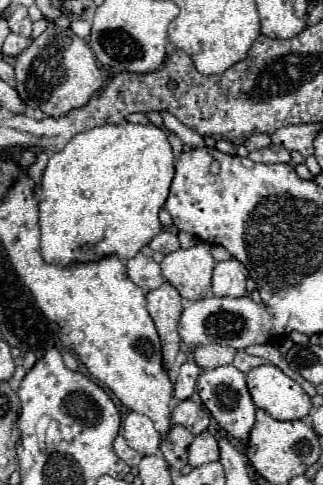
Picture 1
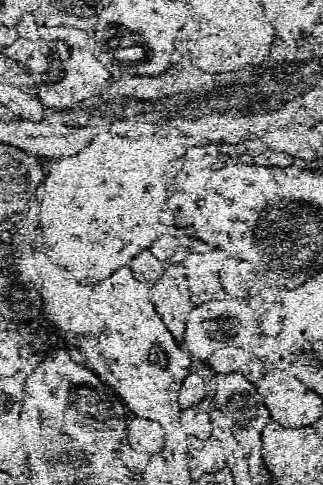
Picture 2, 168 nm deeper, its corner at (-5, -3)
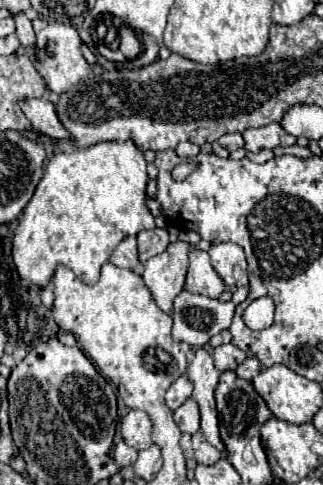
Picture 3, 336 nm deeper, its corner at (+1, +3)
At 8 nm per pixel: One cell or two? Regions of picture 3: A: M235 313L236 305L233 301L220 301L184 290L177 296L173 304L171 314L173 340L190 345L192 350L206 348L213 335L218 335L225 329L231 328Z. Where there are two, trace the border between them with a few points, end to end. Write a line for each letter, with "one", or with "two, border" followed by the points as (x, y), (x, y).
A: one

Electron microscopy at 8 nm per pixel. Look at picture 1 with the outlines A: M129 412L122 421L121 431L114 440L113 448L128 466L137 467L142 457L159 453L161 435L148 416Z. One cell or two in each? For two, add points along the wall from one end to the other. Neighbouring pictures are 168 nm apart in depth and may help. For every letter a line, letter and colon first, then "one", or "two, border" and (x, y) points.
A: two, border (120, 433), (125, 441), (143, 456)

